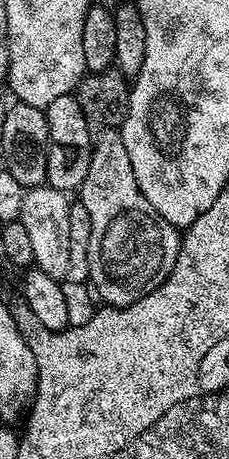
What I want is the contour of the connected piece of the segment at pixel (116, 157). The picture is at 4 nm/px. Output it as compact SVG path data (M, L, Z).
M105 131L96 138L79 203L91 215L89 281L105 300L102 302L109 307L124 307L154 293L175 267L182 234L176 225L169 225L158 215L139 191L120 132Z

